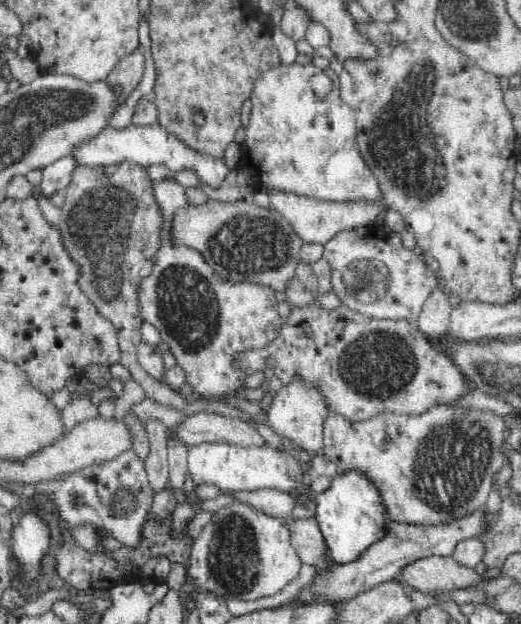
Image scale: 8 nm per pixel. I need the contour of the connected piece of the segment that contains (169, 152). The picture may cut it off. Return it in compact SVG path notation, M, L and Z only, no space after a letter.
M132 124L125 129L113 129L110 126L104 133L100 133L98 137L90 140L90 143L80 145L80 149L76 149L72 156L78 160L80 166L84 167L120 164L129 160L142 167L164 166L173 173L192 168L213 189L220 189L229 173L224 160L218 160L208 154L194 153L192 149L182 144L166 129L153 124L146 126L134 126Z

